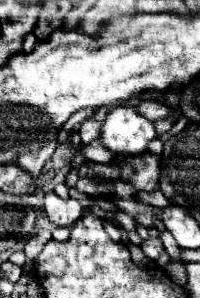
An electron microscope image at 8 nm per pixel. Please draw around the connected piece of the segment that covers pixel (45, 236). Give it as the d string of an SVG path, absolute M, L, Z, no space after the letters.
M37 233L35 237L31 237L27 243L25 243L25 255L27 259L33 263L35 257L41 253L41 249L45 247L45 243L51 241L51 233Z

